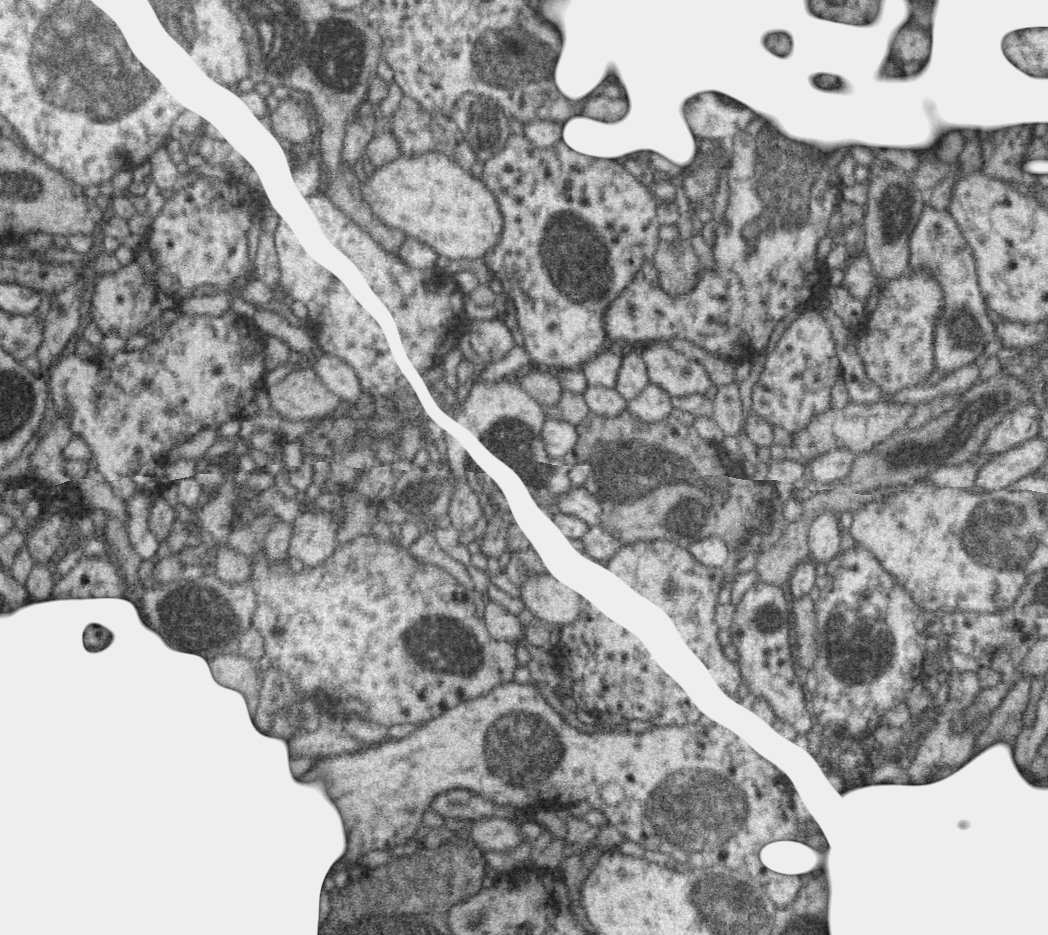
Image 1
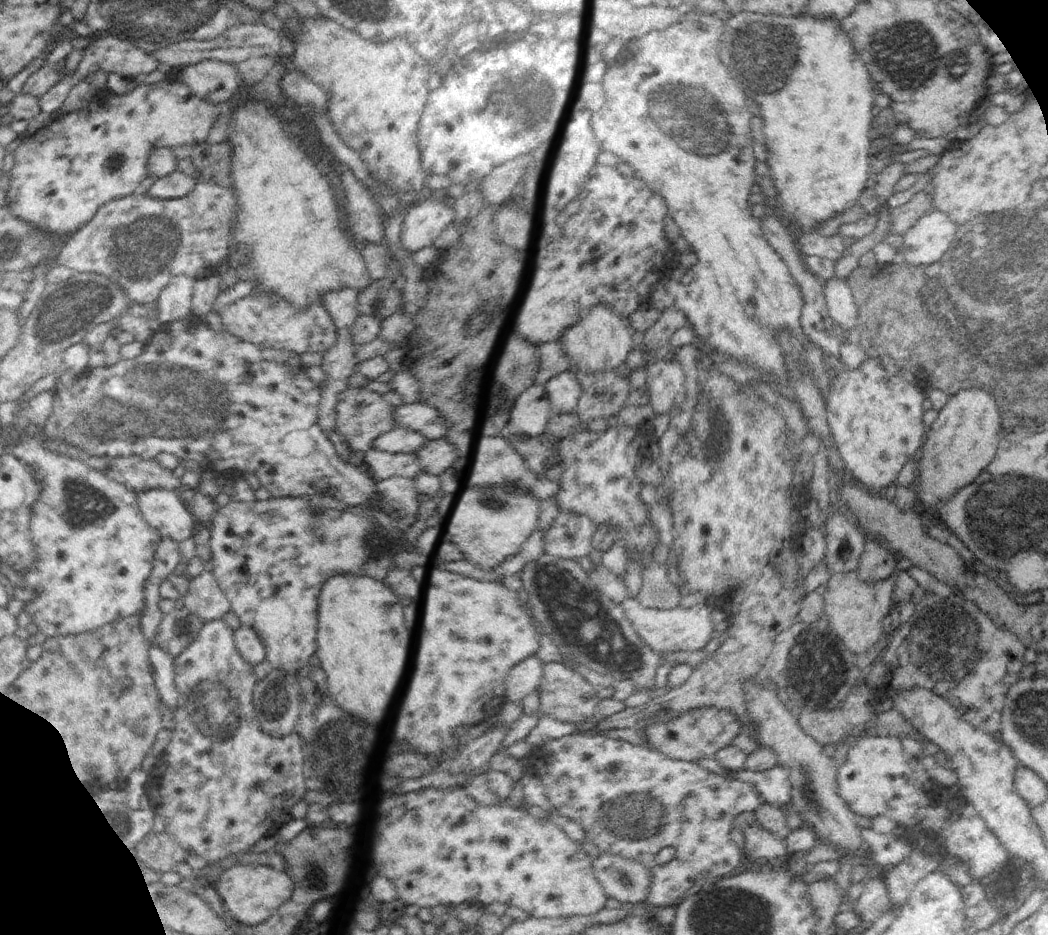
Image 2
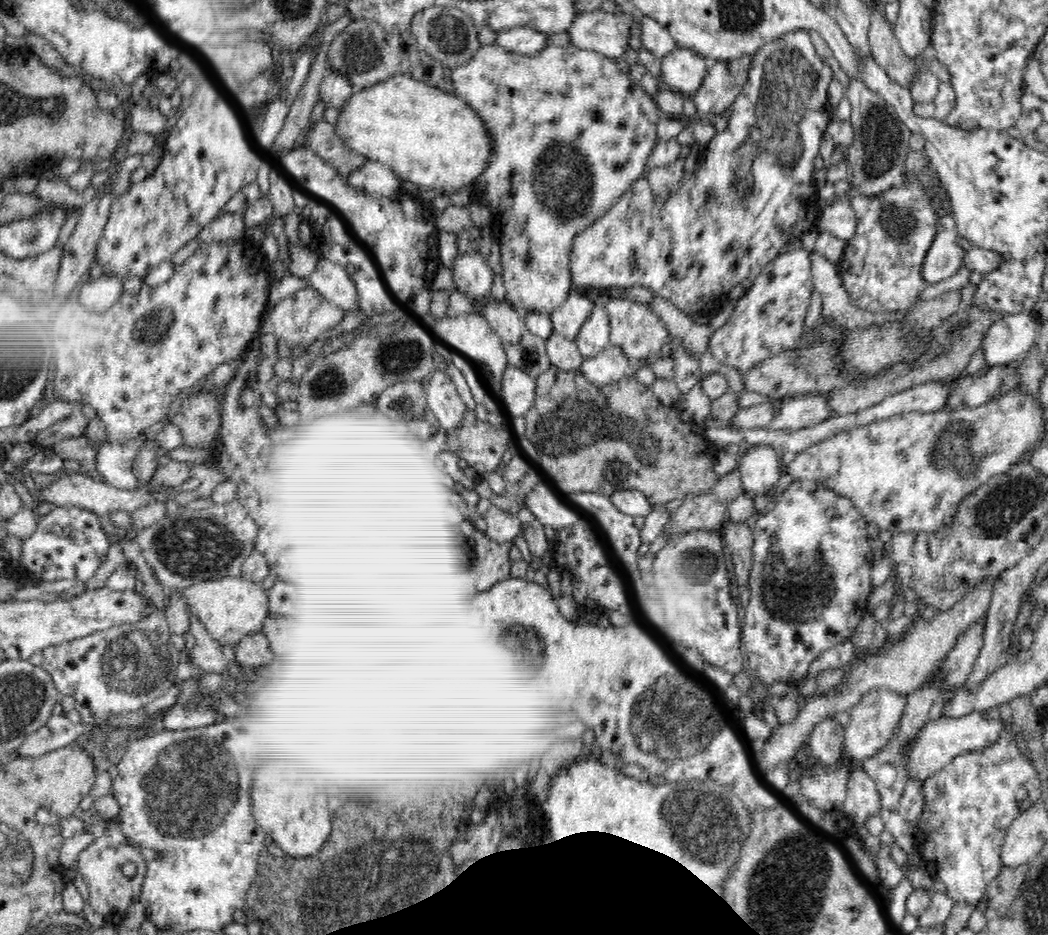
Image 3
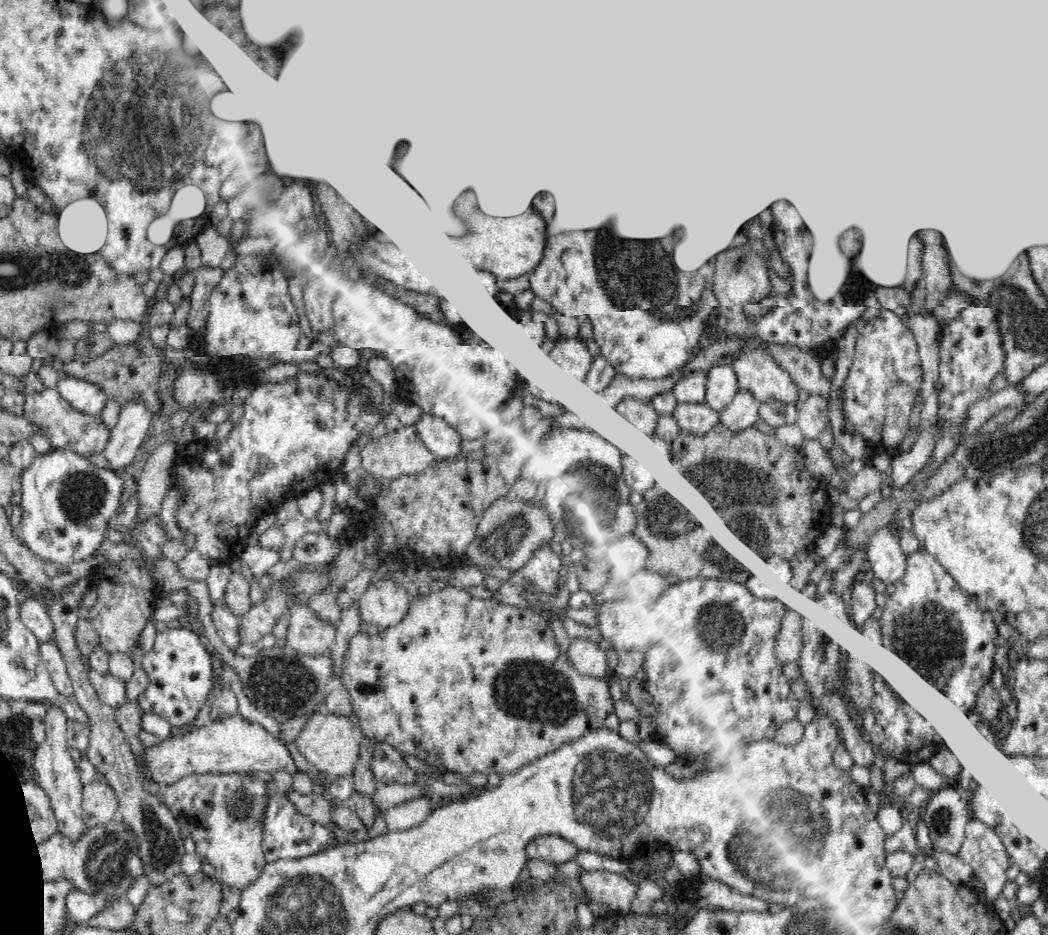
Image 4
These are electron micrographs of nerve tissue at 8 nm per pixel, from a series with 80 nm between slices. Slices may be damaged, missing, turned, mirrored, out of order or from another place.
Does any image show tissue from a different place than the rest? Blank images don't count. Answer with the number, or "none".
none

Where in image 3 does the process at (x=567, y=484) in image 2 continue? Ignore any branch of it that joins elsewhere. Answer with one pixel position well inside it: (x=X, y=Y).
(x=481, y=445)

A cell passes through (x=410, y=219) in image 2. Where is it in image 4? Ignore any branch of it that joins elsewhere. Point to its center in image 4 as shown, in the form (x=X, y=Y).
(x=884, y=555)

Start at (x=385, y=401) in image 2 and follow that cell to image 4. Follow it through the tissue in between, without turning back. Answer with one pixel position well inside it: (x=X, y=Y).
(x=757, y=370)

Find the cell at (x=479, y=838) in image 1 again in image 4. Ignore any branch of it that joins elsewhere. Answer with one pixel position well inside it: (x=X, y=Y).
(x=614, y=890)

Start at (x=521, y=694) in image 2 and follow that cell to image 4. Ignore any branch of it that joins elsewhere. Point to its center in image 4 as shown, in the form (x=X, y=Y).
(x=444, y=441)

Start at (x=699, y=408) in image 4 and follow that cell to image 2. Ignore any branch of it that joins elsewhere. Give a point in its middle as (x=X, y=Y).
(x=435, y=456)

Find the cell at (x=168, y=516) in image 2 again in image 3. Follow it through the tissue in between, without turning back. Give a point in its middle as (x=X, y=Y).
(x=685, y=71)

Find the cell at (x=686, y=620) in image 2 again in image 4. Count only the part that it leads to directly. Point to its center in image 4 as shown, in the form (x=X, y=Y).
(x=384, y=605)

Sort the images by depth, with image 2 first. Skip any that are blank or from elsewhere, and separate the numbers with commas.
2, 3, 1, 4

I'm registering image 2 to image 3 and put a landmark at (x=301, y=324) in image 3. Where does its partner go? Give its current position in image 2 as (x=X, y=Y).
(x=573, y=692)

